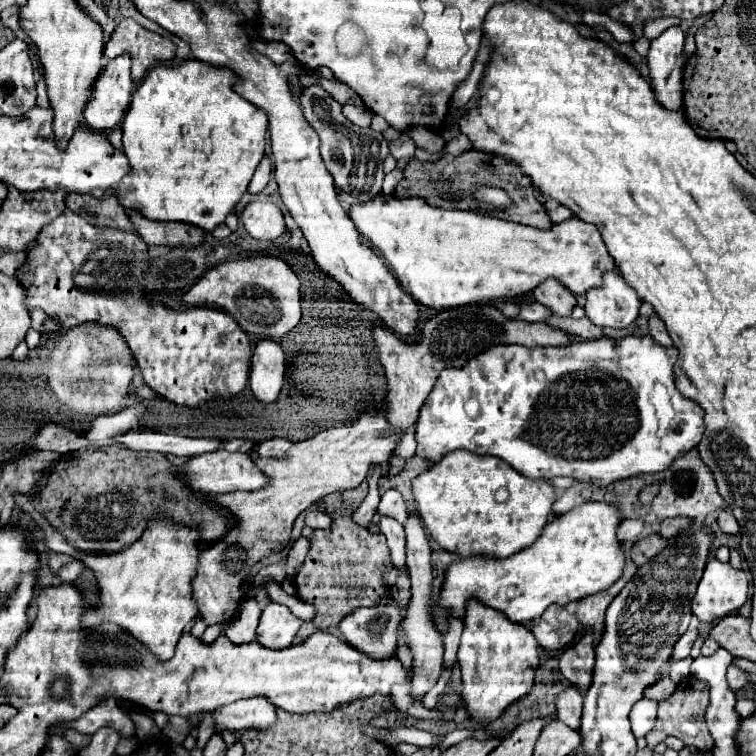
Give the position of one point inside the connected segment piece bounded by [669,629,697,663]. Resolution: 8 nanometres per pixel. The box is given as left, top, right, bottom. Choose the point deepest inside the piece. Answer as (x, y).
(681, 650)

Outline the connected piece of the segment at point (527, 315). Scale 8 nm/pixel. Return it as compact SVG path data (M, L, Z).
M527 303L527 305L523 305L523 309L521 309L521 313L519 313L517 319L523 319L523 321L545 321L551 315L553 313L549 313L549 309L545 309L543 305L539 305L539 303Z

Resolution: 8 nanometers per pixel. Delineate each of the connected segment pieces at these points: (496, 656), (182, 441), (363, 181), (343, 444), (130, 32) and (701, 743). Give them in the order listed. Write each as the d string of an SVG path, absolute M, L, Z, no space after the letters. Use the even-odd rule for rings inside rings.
M471 597L465 607L465 629L457 651L457 663L463 679L461 695L465 699L465 709L473 719L491 721L497 719L507 705L529 693L535 669L539 667L539 645L527 625L513 623L501 611Z
M129 431L115 437L117 443L125 445L129 451L155 451L155 453L173 453L173 455L201 455L215 451L219 439L191 439L171 433L153 433L153 431Z
M319 85L301 89L299 103L303 107L305 119L313 125L313 129L321 139L321 155L329 173L335 179L335 185L353 195L357 195L359 191L365 191L369 197L381 193L381 183L385 177L383 161L389 155L389 143L383 137L383 133L353 125L341 113L341 105Z
M379 409L361 415L353 425L329 427L311 439L293 443L283 459L257 457L257 467L271 479L265 489L247 493L237 491L213 497L213 501L227 507L239 519L239 523L221 541L201 551L199 555L193 595L207 625L225 621L235 615L239 597L243 595L241 583L245 575L249 575L261 557L267 557L289 543L291 525L301 511L309 509L329 493L357 487L361 481L365 481L373 465L391 459L393 449L405 437L407 429L389 429L389 421L383 415L385 409Z
M123 19L121 25L117 25L117 29L111 33L105 45L105 55L111 59L125 51L129 51L133 57L131 77L135 81L141 81L153 65L165 59L173 59L177 47L171 39L147 31L145 27L137 25L133 19Z
M677 687L675 693L659 703L659 715L657 715L657 725L653 731L647 733L647 745L653 749L657 743L661 743L665 737L673 735L677 739L681 739L685 745L693 745L699 751L711 751L715 747L713 737L709 735L705 723L703 723L703 715L705 715L705 707L709 703L709 691L707 689L695 689L695 687Z

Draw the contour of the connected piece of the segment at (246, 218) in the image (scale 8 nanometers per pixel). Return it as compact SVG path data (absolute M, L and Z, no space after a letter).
M251 201L243 207L239 213L239 219L243 221L245 229L255 237L255 239L277 239L285 231L285 221L283 213L277 205L269 201Z

